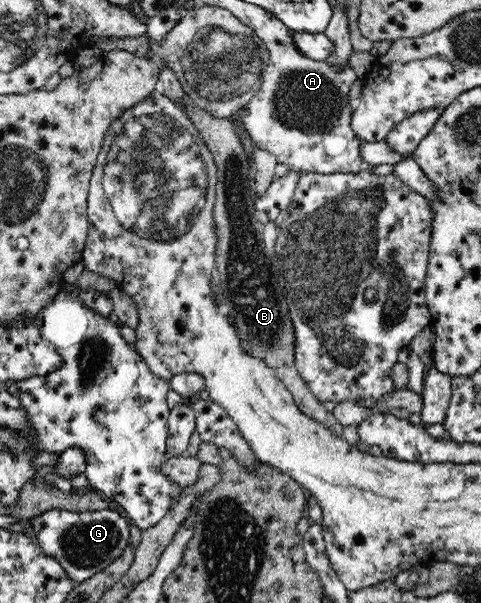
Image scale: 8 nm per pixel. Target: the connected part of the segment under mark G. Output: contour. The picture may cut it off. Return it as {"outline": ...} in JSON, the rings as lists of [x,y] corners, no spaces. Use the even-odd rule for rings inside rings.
{"outline":[[[49,509],[28,520],[27,528],[43,554],[54,558],[73,583],[81,583],[103,572],[129,544],[129,523],[111,509],[85,512]]]}

